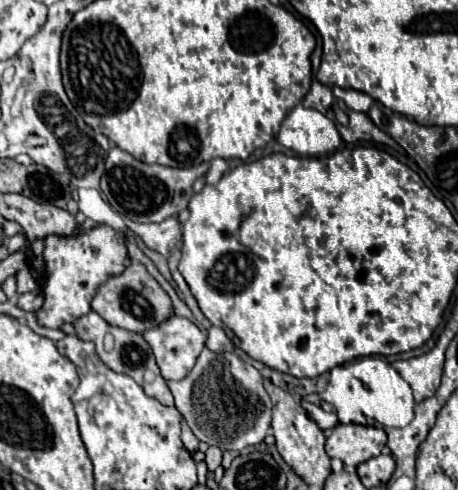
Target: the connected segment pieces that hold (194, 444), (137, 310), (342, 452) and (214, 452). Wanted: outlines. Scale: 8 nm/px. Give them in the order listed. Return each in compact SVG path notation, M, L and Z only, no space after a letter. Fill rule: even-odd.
M182 419L182 439L184 439L184 449L186 451L190 451L190 453L194 453L194 451L198 451L198 439L194 437L194 433L190 431L190 427L184 423L184 419Z
M130 261L126 271L118 277L110 277L96 293L92 301L92 309L114 327L124 327L132 333L144 333L152 327L158 327L164 323L164 319L170 319L174 315L174 307L166 291L152 279L142 263Z
M338 423L332 429L332 435L326 439L328 455L352 467L380 455L384 445L386 445L386 433L382 429L364 427L356 423L350 425Z
M208 447L208 451L206 451L206 465L208 465L208 471L214 471L220 463L222 463L222 451L220 451L218 447Z

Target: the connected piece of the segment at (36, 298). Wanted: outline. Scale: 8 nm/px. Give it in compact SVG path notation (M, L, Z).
M24 293L18 297L16 305L24 311L38 311L42 307L42 303L44 303L44 299L40 293Z

